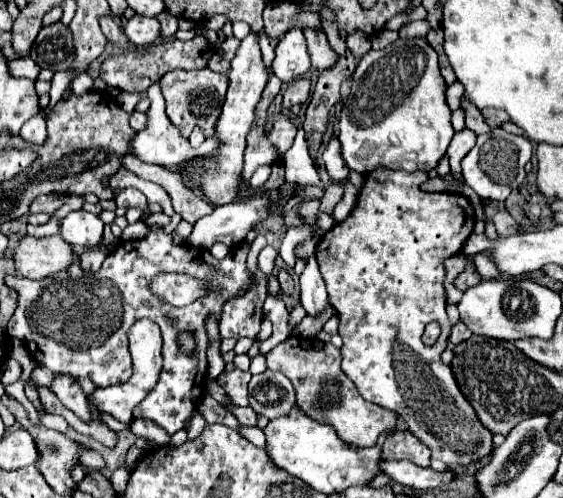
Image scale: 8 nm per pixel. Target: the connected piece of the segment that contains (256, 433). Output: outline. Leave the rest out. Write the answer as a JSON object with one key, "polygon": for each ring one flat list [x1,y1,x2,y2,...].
{"polygon":[[243,426,239,430,241,436,245,436,247,440,251,440,255,446,261,446,261,448,267,448,267,440,265,440,265,434,261,428,249,428,249,426]]}

